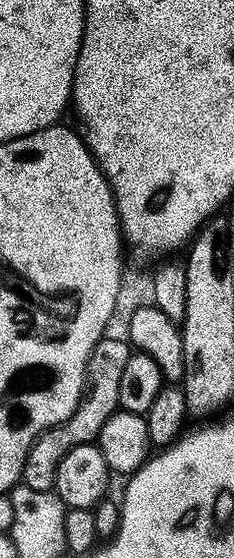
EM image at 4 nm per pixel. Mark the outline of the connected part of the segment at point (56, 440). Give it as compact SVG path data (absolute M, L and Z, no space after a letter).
M106 336L99 339L89 357L87 372L85 373L85 393L74 414L57 426L44 430L29 449L29 462L38 462L41 466L55 468L62 456L71 448L88 442L96 443L103 424L119 409L119 383L123 380L123 368L127 368L127 360L131 353L131 346L124 337L112 338Z

